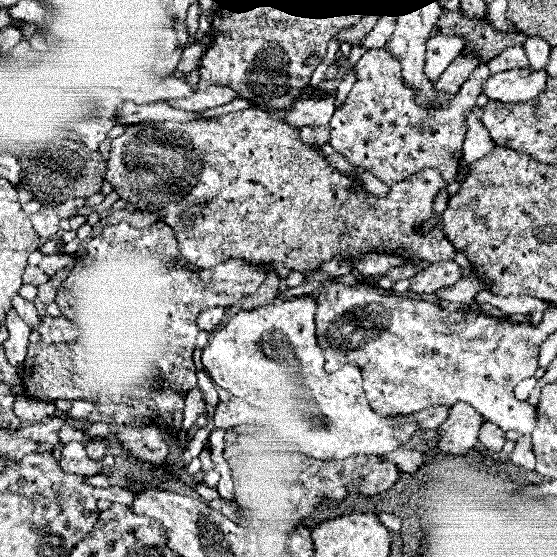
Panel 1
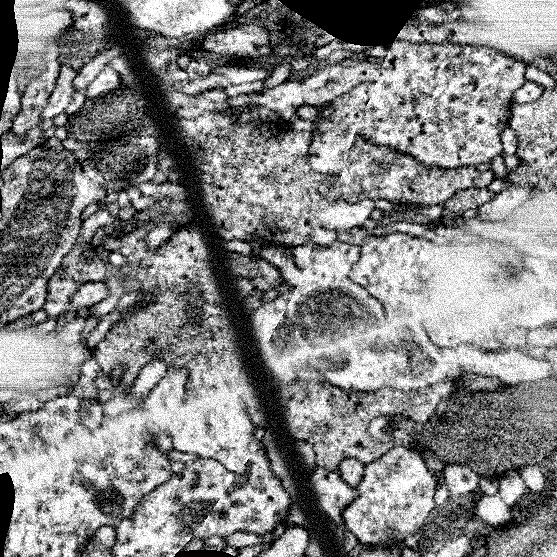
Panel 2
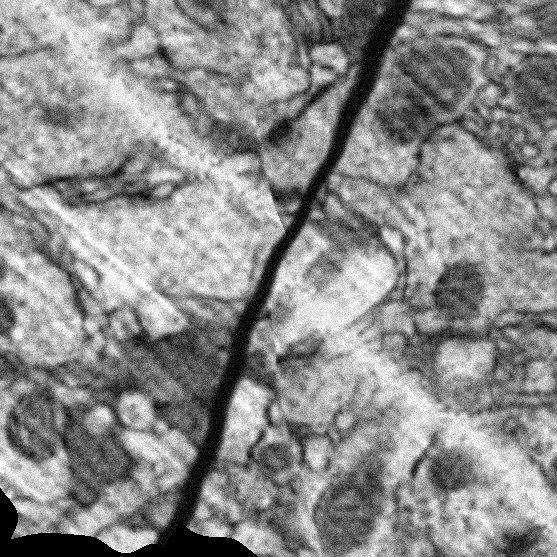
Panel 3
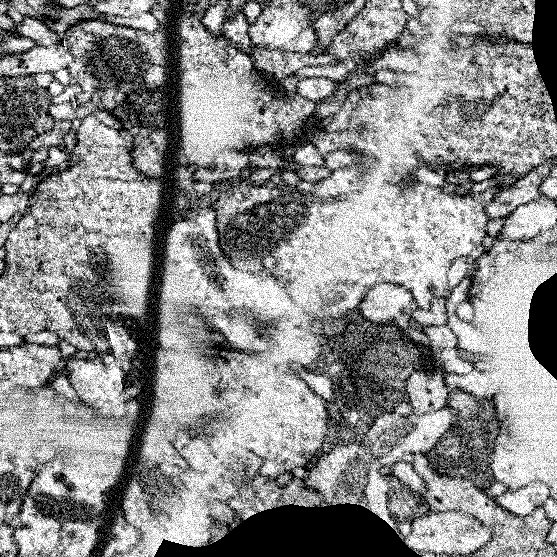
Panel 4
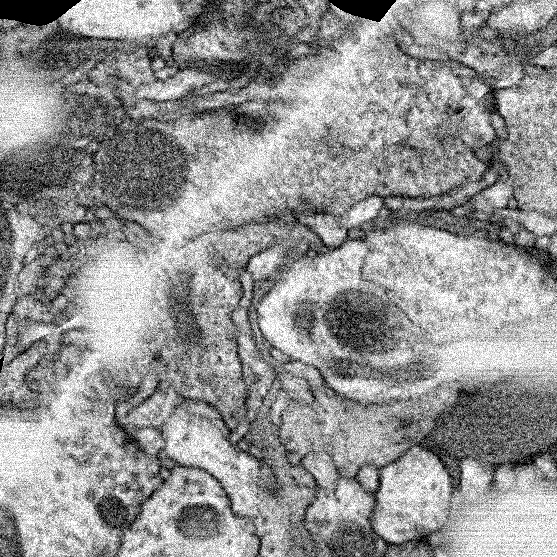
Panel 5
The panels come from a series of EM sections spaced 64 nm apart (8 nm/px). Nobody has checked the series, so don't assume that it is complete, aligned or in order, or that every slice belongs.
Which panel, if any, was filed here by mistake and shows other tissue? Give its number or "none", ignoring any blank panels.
none

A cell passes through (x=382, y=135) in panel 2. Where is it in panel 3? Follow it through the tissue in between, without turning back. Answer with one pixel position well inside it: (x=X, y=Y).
(x=268, y=73)

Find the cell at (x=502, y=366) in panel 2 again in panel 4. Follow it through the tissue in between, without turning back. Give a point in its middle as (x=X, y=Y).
(x=183, y=263)

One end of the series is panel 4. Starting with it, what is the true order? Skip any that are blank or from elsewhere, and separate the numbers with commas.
4, 3, 1, 5, 2

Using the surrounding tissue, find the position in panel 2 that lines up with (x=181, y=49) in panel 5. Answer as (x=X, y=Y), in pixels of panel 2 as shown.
(x=211, y=46)

